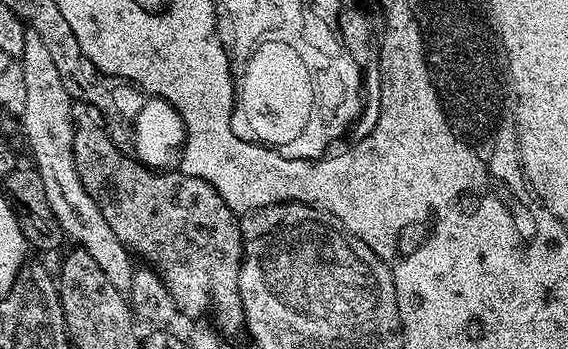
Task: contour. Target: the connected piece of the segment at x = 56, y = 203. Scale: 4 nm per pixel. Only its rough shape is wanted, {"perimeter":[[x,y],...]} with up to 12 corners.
{"perimeter":[[26,27],[22,129],[50,209],[121,292],[131,252],[74,166],[73,101]]}

